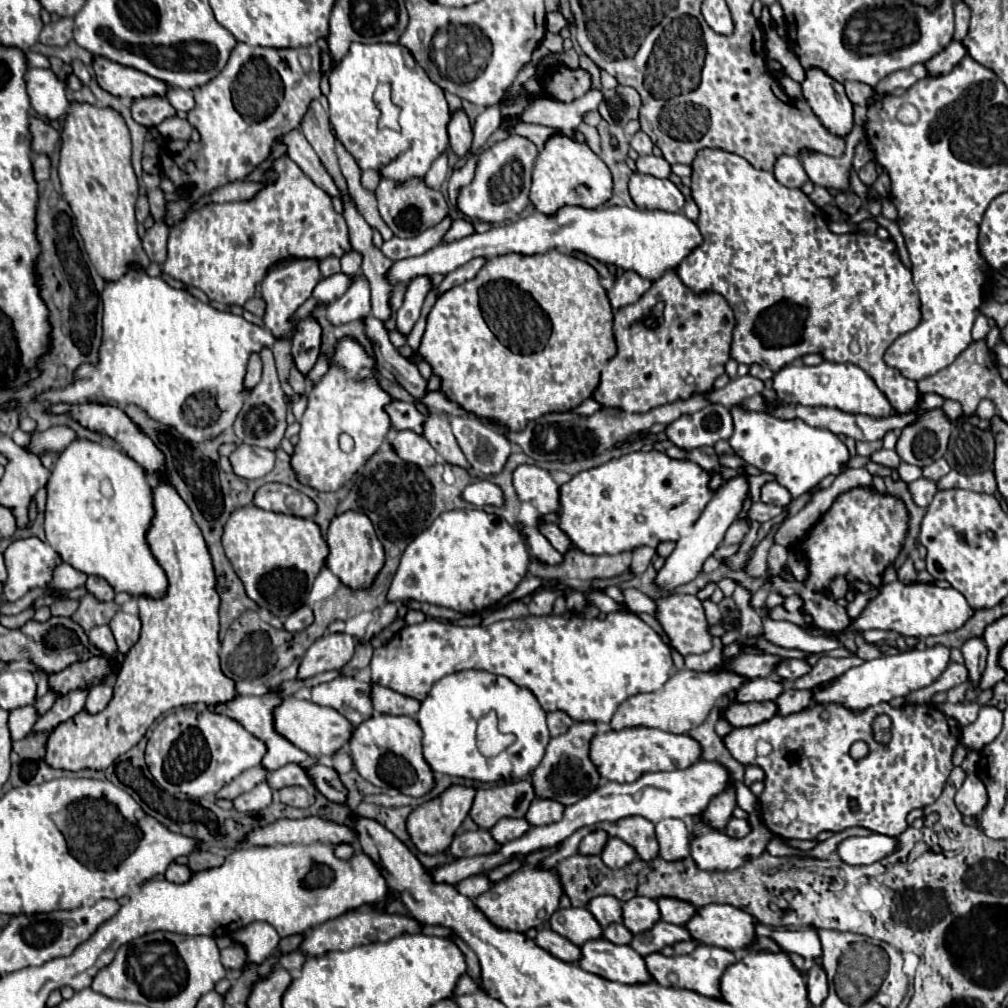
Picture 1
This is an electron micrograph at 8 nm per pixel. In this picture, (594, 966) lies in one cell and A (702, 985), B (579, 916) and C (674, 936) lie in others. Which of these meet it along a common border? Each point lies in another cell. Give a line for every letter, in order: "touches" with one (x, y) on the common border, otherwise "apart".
A: touches (648, 969)
B: touches (591, 939)
C: touches (636, 951)

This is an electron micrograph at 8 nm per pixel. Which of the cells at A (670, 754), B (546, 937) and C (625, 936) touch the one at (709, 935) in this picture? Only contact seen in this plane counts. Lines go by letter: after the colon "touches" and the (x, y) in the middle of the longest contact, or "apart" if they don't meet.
A: apart
B: apart
C: apart

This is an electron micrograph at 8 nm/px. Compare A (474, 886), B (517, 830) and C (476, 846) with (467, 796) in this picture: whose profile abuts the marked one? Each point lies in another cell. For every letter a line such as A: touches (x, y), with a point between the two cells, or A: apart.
A: apart
B: apart
C: touches (452, 840)

